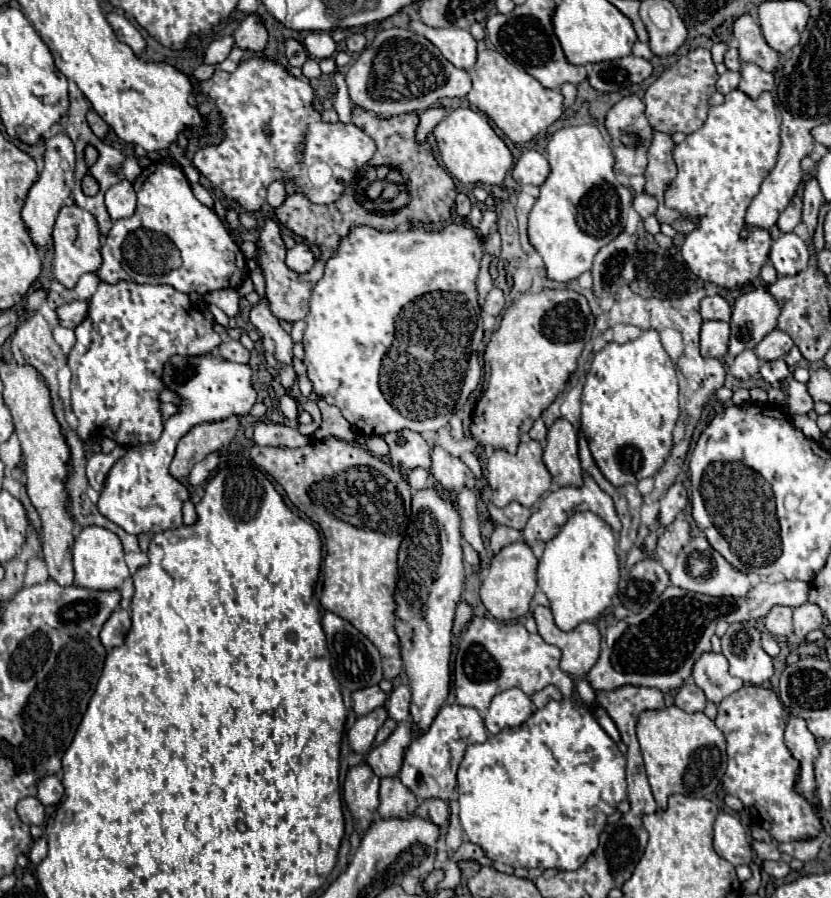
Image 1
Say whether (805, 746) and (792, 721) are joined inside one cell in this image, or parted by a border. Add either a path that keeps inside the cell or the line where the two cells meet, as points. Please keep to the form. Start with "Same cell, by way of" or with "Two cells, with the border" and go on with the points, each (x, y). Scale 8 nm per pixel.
Same cell, by way of (798, 725)

